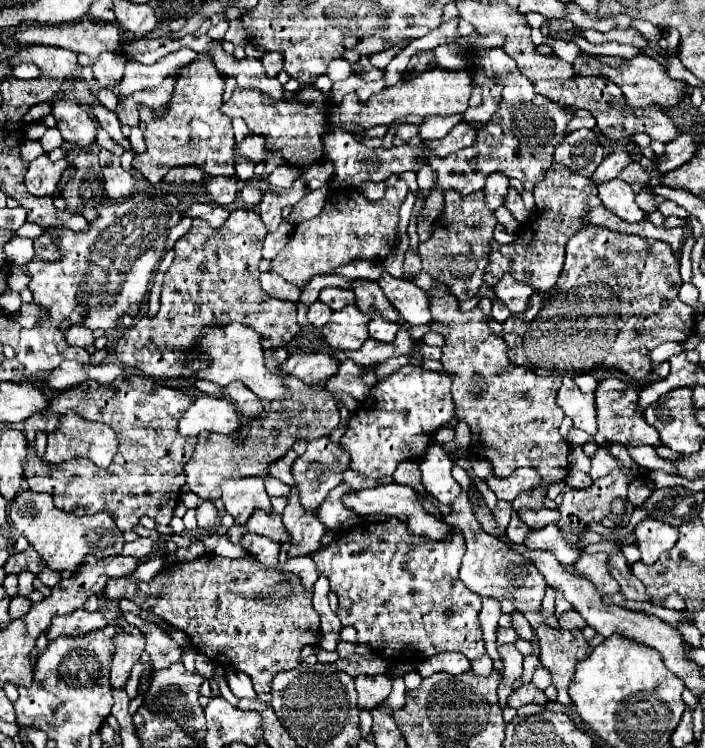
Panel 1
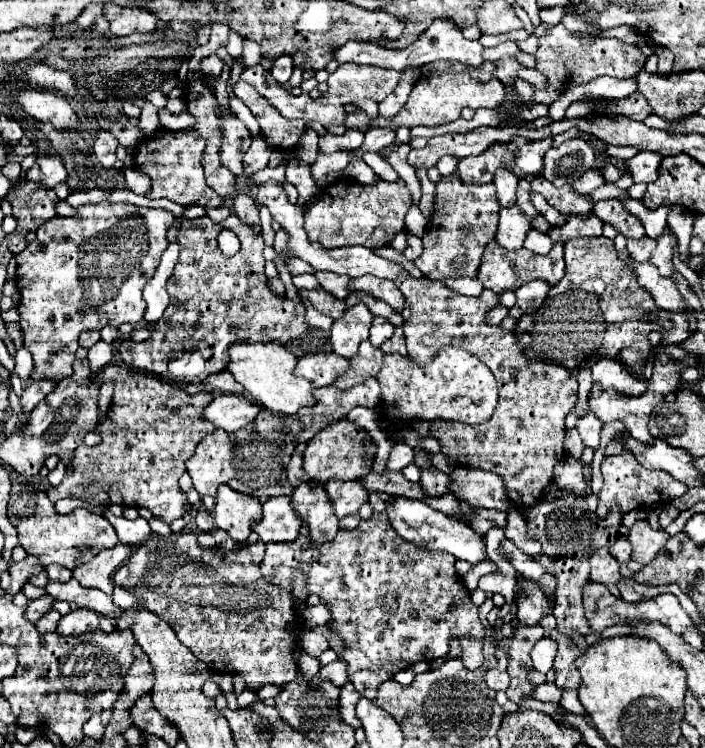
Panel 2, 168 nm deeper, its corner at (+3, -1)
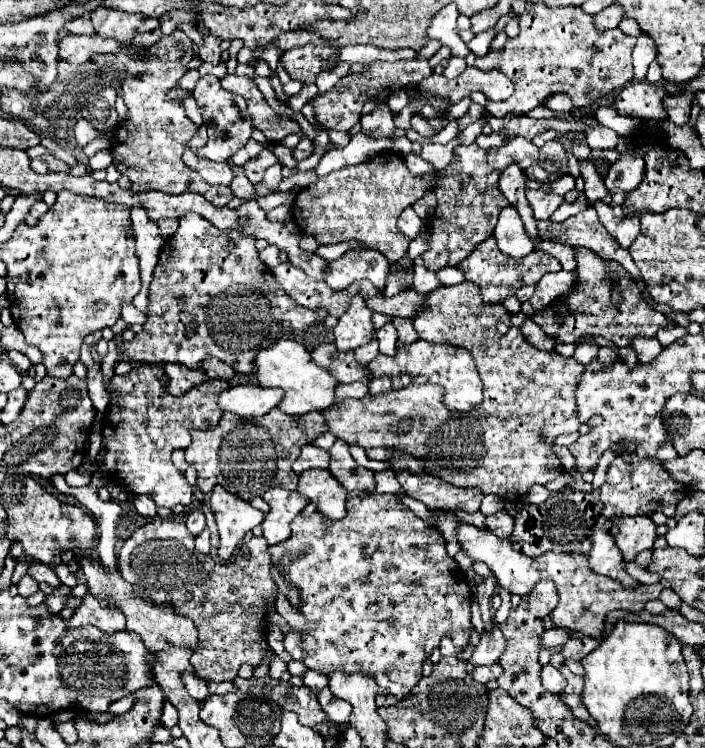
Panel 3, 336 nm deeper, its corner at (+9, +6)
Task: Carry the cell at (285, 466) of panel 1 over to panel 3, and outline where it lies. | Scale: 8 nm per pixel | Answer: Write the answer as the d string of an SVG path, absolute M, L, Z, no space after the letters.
M306 444L300 452L300 456L294 460L292 470L296 474L300 474L300 472L310 470L310 468L328 468L328 460L330 460L330 456L328 456L326 450L316 448L312 444Z

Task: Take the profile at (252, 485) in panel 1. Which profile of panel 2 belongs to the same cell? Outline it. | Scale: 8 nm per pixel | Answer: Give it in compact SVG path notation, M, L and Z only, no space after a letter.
M220 485L216 493L214 521L216 527L226 531L234 541L246 541L252 533L252 521L262 519L262 505L256 497L232 491L228 485Z

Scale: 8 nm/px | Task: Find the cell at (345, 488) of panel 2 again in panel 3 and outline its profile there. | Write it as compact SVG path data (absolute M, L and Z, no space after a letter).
M336 440L334 446L330 448L330 468L328 470L346 488L346 492L354 492L354 490L372 492L376 488L374 472L356 464L356 460L350 456L346 442L342 440Z

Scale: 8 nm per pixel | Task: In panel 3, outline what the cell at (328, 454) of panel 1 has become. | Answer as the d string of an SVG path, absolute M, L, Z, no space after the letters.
M470 282L440 286L428 292L424 296L422 310L412 318L412 324L420 338L428 342L448 342L462 346L474 356L484 384L482 404L468 414L458 414L442 404L444 392L440 386L406 386L398 392L362 400L346 398L340 404L330 406L322 412L328 432L346 444L360 444L364 450L392 446L416 458L426 458L430 464L430 474L436 474L454 486L480 488L484 494L496 494L506 502L520 502L534 484L546 484L560 476L562 466L554 454L554 440L558 434L576 432L580 426L576 414L576 386L584 366L574 358L564 358L556 352L544 352L526 342L520 330L512 326L508 310L502 304L486 304L478 292L478 286Z

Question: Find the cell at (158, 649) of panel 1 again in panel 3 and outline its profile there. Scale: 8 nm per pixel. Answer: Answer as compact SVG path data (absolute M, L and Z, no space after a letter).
M34 562L32 566L30 566L30 572L28 572L34 580L38 580L38 582L46 582L46 584L50 584L50 586L60 586L62 582L60 582L60 578L56 576L56 572L50 568L50 566L44 566L44 564L40 564L40 562Z

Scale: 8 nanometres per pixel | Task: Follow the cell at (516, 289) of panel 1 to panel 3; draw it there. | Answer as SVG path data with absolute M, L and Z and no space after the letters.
M552 272L542 276L542 280L534 286L534 294L530 298L530 304L534 310L542 310L544 306L548 306L550 302L554 302L560 296L566 296L570 292L570 288L576 282L576 274L574 272Z

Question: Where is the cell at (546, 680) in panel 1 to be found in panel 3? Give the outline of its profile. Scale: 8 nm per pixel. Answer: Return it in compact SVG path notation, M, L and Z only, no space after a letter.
M550 628L542 634L542 648L544 650L554 650L554 648L560 648L570 636L570 630L566 628Z

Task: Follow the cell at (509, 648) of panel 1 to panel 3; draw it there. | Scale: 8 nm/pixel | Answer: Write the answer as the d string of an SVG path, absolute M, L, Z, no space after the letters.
M492 664L492 666L476 666L474 668L474 680L486 684L488 680L496 680L502 674L502 666L500 664Z

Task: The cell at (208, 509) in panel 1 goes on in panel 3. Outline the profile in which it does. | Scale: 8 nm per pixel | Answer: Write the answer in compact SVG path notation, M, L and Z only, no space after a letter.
M200 510L190 512L190 514L188 514L188 520L186 520L186 526L188 526L190 534L198 536L198 534L206 528L206 518L204 518L204 512L200 512Z

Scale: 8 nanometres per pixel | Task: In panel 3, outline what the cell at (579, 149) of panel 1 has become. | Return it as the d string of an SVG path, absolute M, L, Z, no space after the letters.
M554 140L554 142L546 142L540 148L540 156L526 170L526 176L540 182L550 182L550 180L558 180L558 176L564 176L564 172L568 172L566 148L558 140Z

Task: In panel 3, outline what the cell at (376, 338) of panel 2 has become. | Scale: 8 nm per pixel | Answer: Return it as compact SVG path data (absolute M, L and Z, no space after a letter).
M392 322L384 324L380 330L376 330L376 338L380 342L380 352L386 356L394 356L396 354L396 328L392 326Z

